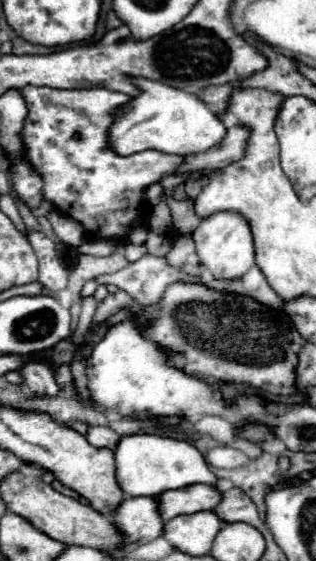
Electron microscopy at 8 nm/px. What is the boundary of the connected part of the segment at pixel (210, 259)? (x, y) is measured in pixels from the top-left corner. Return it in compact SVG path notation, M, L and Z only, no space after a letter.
M220 211L214 213L208 219L202 219L196 231L192 233L196 243L196 255L200 257L200 263L214 275L214 279L240 279L254 267L254 243L252 233L246 223L246 219L238 213Z

